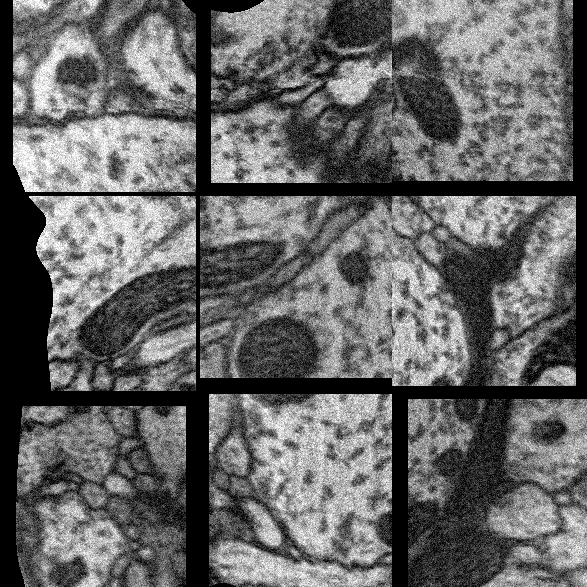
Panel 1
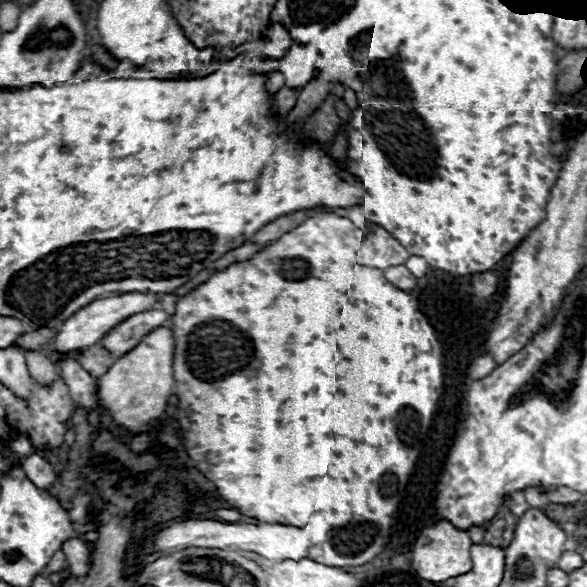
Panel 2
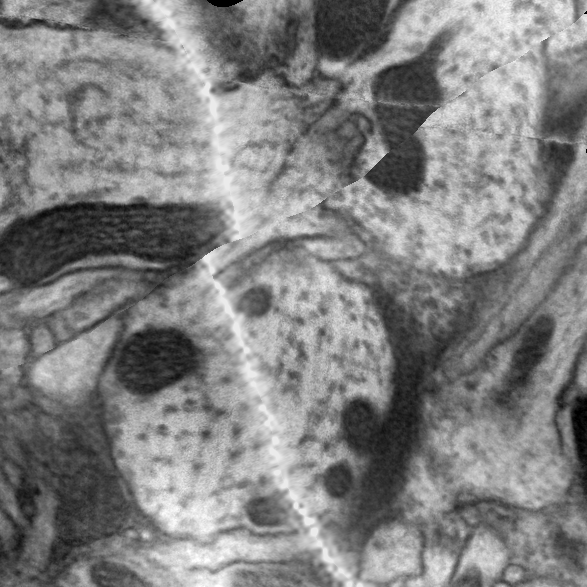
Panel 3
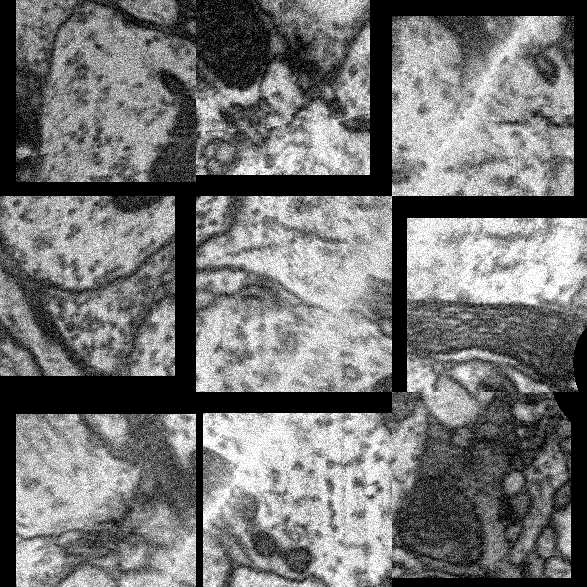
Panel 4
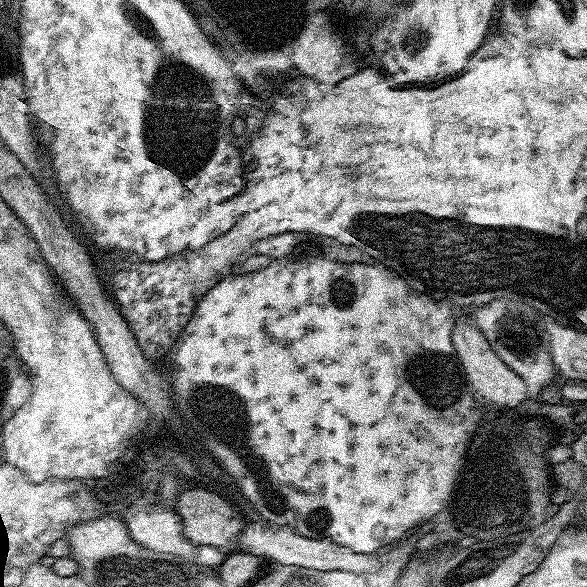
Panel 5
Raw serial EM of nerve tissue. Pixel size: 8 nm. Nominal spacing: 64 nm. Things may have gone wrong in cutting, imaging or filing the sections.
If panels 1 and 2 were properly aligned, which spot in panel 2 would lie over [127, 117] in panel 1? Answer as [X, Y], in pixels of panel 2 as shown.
[86, 87]

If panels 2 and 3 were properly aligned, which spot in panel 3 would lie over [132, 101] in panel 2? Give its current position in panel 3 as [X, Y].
[148, 67]

